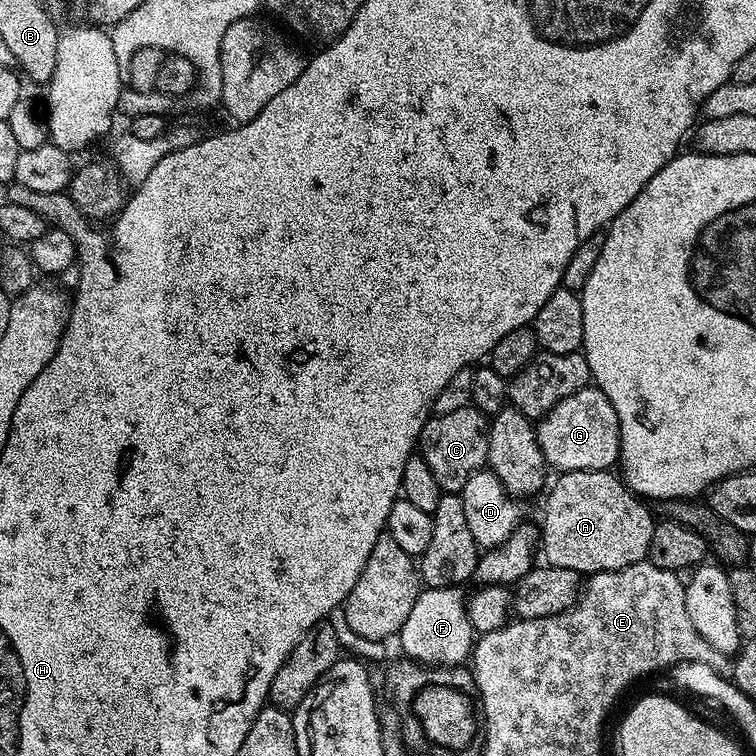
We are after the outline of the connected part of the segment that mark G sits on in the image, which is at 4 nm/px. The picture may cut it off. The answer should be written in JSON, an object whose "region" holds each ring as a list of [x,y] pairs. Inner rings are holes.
{"region":[[[589,386],[562,398],[554,410],[550,410],[536,424],[538,446],[546,458],[549,469],[562,472],[603,472],[611,469],[620,457],[620,427],[618,414],[614,414],[614,406],[610,406],[610,398],[602,394],[602,390]]]}

